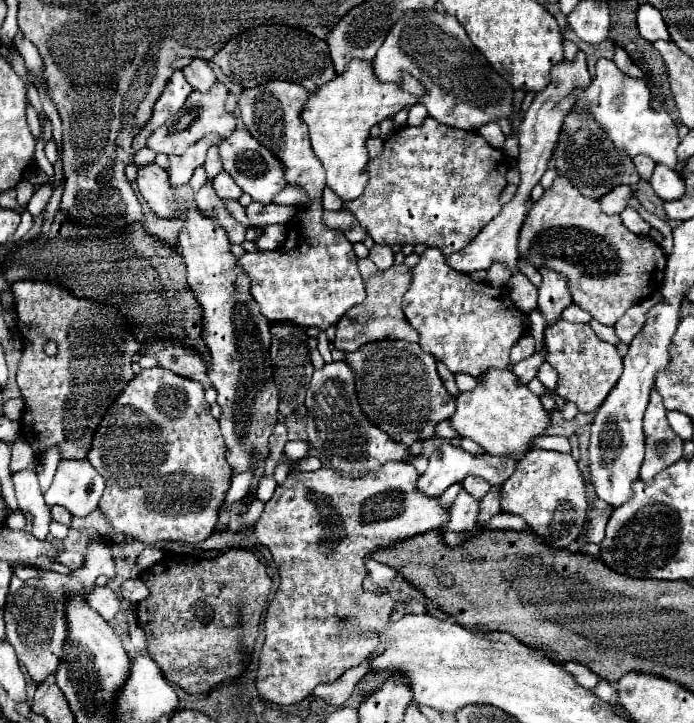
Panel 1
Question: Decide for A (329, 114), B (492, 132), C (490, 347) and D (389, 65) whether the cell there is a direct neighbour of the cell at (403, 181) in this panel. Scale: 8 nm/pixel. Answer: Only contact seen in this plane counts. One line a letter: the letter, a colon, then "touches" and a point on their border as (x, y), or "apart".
A: touches (366, 184)
B: touches (487, 141)
C: touches (438, 249)
D: touches (451, 126)

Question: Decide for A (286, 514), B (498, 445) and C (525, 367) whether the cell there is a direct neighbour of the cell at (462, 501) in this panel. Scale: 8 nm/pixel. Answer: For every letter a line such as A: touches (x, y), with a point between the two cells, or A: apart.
A: touches (447, 520)
B: apart
C: apart

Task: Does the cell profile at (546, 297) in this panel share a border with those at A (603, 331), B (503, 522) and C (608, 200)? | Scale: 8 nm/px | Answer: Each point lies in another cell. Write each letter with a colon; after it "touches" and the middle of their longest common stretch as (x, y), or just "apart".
A: apart
B: apart
C: apart

